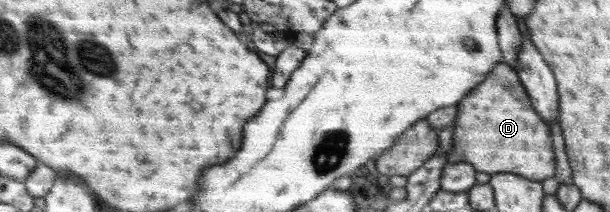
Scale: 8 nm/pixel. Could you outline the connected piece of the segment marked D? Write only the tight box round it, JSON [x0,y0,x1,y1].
[447,61,555,182]

